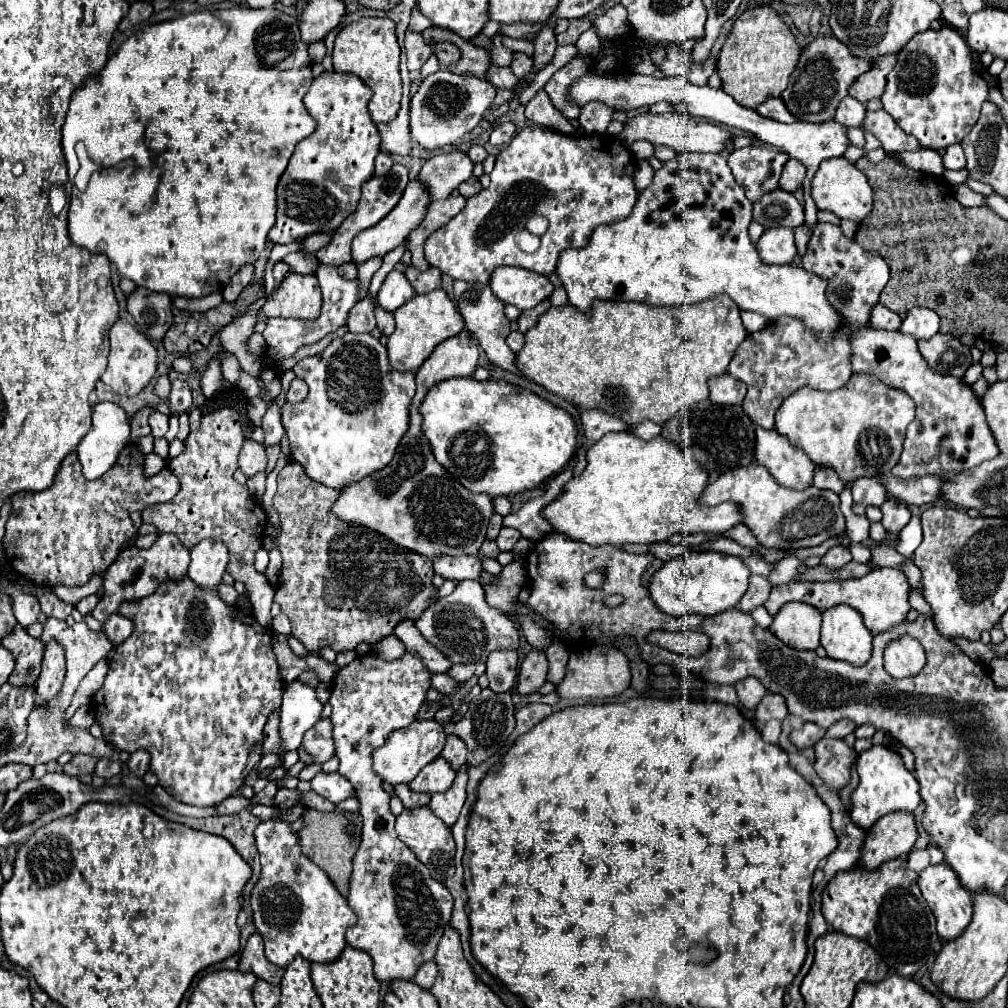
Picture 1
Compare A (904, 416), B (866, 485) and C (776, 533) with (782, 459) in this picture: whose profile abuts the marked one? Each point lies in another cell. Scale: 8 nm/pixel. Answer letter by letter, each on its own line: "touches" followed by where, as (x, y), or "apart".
A: touches (794, 445)
B: apart
C: touches (777, 481)

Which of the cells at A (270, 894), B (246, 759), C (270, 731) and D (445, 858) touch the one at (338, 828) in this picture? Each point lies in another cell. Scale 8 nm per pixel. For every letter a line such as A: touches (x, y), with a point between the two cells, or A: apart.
A: touches (319, 867)
B: apart
C: apart
D: apart

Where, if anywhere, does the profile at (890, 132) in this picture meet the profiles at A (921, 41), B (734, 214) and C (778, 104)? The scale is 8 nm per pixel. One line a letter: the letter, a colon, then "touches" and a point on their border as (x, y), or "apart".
A: touches (901, 128)
B: apart
C: apart

